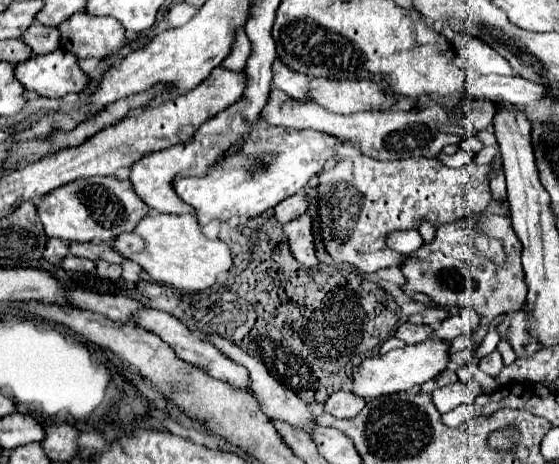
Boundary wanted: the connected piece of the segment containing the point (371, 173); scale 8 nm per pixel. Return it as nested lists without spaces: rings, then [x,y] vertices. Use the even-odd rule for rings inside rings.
[[[365,155],[343,159],[333,169],[327,169],[319,175],[319,217],[321,217],[321,233],[327,253],[343,263],[355,265],[363,273],[373,273],[383,267],[401,267],[409,255],[387,249],[387,235],[401,229],[419,229],[423,221],[433,225],[449,223],[455,219],[463,219],[469,213],[479,213],[489,205],[489,165],[469,163],[461,169],[451,169],[441,163],[441,159],[425,159],[411,157],[401,161],[379,161]]]

